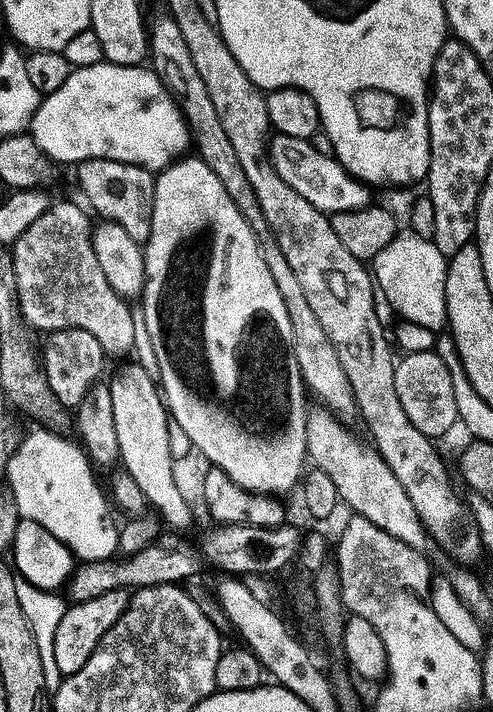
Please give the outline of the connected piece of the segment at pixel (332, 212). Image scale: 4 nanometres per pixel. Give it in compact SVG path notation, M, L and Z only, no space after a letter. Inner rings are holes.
M273 135L270 140L270 159L274 170L278 170L278 178L282 178L282 182L286 182L290 190L302 194L302 198L306 198L310 206L329 217L336 216L339 212L373 207L373 189L349 174L335 156L327 157L314 150L311 140Z

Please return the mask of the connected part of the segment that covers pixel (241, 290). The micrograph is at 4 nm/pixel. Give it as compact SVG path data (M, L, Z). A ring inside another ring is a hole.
M193 158L181 159L179 162L170 165L155 177L156 197L154 198L153 210L153 232L144 248L144 295L142 297L142 305L144 304L144 316L142 312L142 328L146 333L146 339L153 346L153 354L156 356L156 364L158 371L158 384L162 389L163 399L166 401L167 410L171 419L174 421L175 427L180 427L184 431L184 436L193 444L191 446L197 453L205 455L209 460L211 467L221 468L226 474L230 474L230 478L238 486L242 486L247 492L255 492L258 496L271 496L273 498L284 498L287 492L292 492L301 487L302 481L306 475L306 467L309 463L308 459L308 418L310 415L310 407L308 408L309 397L306 395L306 387L303 374L300 372L298 358L295 356L294 331L290 324L290 310L286 310L286 302L282 302L282 294L278 291L278 285L274 282L274 274L270 274L270 266L266 266L266 258L264 251L260 249L260 239L256 237L256 231L250 226L250 222L246 222L246 218L242 214L242 210L238 210L238 206L234 202L234 198L230 198L230 194L226 192L226 186L222 182L222 178L218 178L218 174L214 174L214 170L210 170L210 166L202 159Z

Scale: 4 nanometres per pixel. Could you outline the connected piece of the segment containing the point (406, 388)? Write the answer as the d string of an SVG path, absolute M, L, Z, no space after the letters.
M436 352L405 355L398 363L395 372L395 386L407 416L418 427L420 433L431 440L450 433L459 425L458 402L454 395L453 376L449 367Z

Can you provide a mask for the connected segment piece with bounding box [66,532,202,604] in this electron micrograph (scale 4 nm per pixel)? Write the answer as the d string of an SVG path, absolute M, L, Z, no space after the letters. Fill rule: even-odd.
M166 532L157 539L157 542L149 548L124 559L113 558L111 560L100 560L97 563L86 562L79 565L74 571L72 578L69 580L66 592L69 592L69 599L75 604L81 604L86 601L94 601L95 598L102 597L103 594L114 593L125 590L139 590L142 588L152 588L154 585L162 584L182 584L184 580L190 580L196 577L201 568L202 560L193 546L183 538L181 533Z

